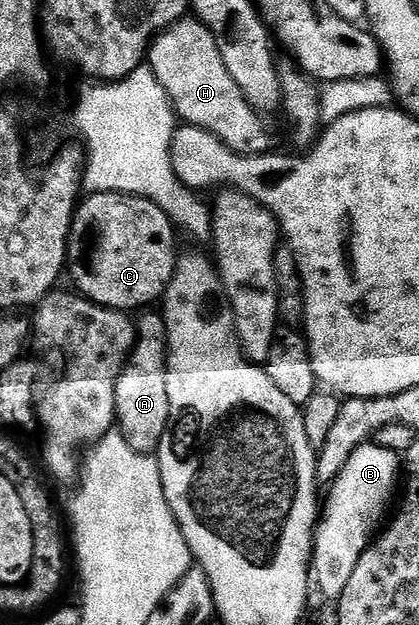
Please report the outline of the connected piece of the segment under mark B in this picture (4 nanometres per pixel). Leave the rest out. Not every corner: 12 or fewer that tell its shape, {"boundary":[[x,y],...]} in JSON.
{"boundary":[[366,444],[324,495],[311,582],[340,598],[394,505],[402,455]]}

